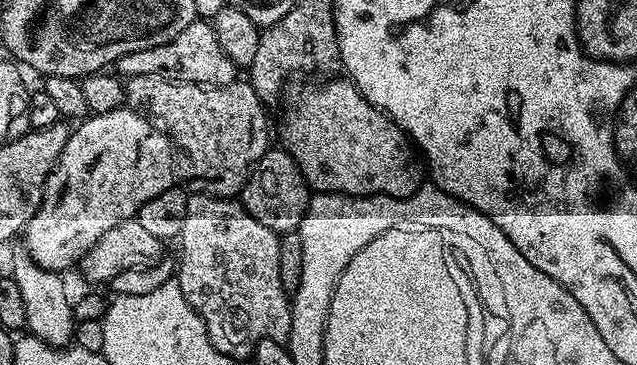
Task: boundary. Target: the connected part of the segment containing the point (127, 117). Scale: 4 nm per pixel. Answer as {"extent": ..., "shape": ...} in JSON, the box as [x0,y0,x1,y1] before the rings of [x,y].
{"extent":[21,105,176,272],"shape":[[[124,105],[113,109],[113,113],[84,118],[72,130],[65,149],[61,149],[61,157],[47,178],[47,184],[43,186],[43,204],[37,213],[33,213],[22,232],[21,239],[27,242],[26,254],[45,269],[66,272],[66,267],[74,263],[76,266],[77,261],[82,260],[101,233],[109,233],[113,225],[133,219],[145,201],[157,197],[157,193],[165,193],[165,189],[173,186],[176,179],[173,144],[148,116]]]}

